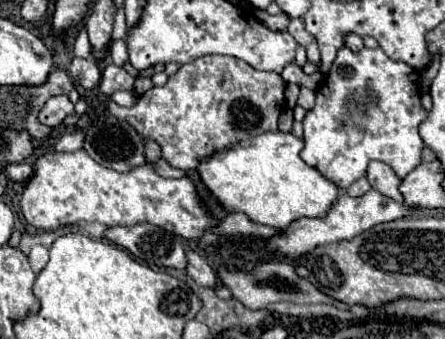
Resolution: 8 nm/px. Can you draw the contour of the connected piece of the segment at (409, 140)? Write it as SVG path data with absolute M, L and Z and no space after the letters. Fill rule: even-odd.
M343 46L331 74L317 90L313 110L303 120L305 148L301 150L301 158L305 164L319 170L341 190L359 180L371 160L389 164L399 178L407 176L421 164L423 140L417 126L427 118L419 102L419 84L415 84L413 76L419 76L415 68L391 60L381 48L355 54ZM345 104L349 108L349 120L339 120Z

